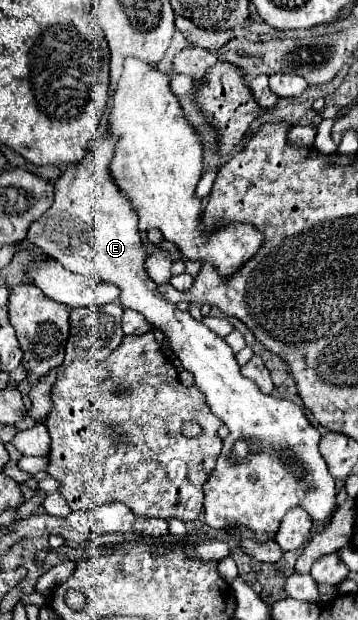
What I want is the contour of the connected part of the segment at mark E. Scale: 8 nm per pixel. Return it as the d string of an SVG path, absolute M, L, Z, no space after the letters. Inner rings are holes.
M110 107L102 113L98 135L88 143L86 157L68 165L60 179L56 179L54 205L42 219L30 225L26 241L74 273L84 273L118 285L122 289L122 307L140 311L156 329L168 335L182 367L194 373L196 385L206 395L210 411L230 429L216 467L202 487L204 515L210 527L244 527L256 535L276 533L286 511L292 507L302 507L314 523L326 523L334 515L338 503L334 477L318 451L318 429L310 425L296 403L264 395L250 379L242 377L236 357L226 341L200 321L194 321L186 311L170 305L146 275L146 253L136 227L138 215L134 213L130 197L126 197L110 175L110 163L120 137L106 129L108 109ZM240 439L250 445L250 455L232 463L230 453L234 443Z

